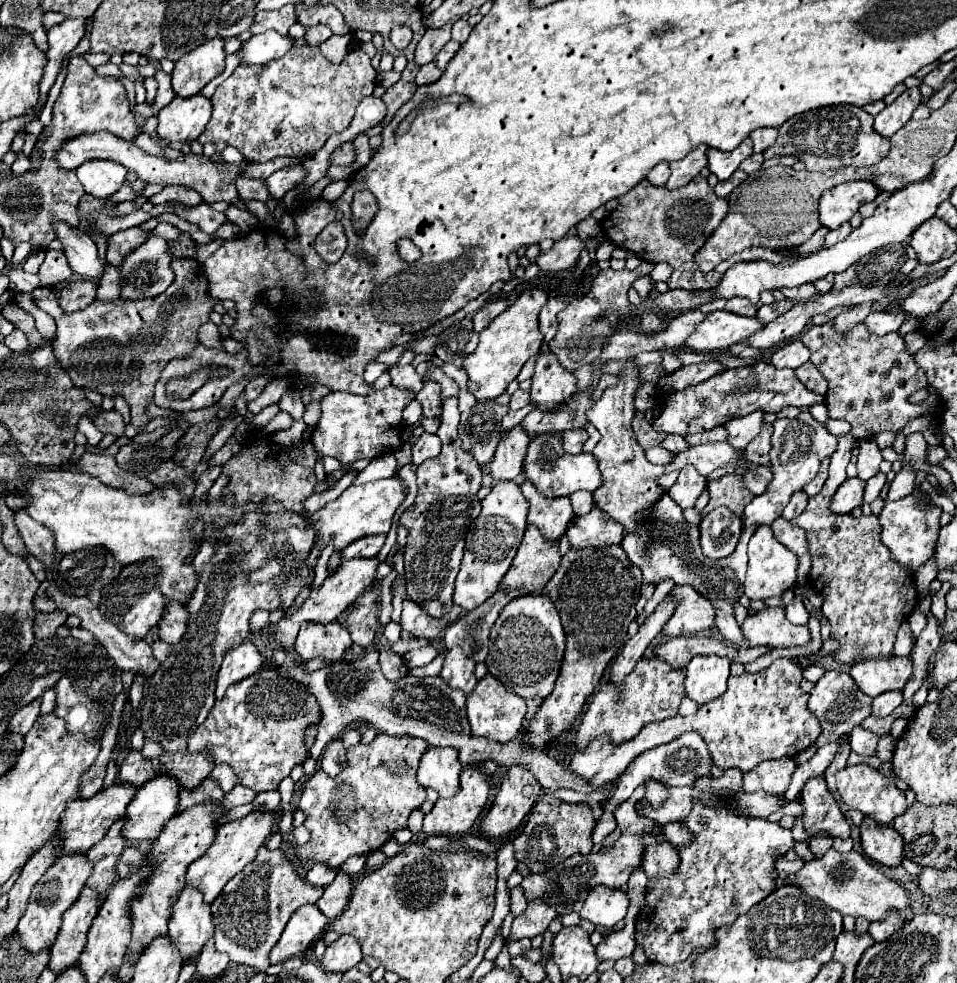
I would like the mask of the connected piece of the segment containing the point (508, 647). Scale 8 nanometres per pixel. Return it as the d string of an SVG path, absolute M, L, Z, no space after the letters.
M524 595L512 599L496 619L490 635L490 653L486 657L488 673L506 689L524 699L544 699L552 693L560 663L566 651L566 635L558 611L546 595Z

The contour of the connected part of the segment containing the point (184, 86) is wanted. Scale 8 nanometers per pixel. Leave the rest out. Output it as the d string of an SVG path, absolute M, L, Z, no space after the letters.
M210 39L202 47L190 51L174 63L172 89L178 97L192 97L202 91L206 83L224 71L224 45L222 39Z

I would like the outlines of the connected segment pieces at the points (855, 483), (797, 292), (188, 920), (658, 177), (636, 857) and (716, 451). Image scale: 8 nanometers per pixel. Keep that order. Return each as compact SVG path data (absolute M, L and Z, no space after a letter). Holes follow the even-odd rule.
M846 479L834 493L832 503L830 503L830 511L834 511L836 515L846 515L850 513L854 507L862 505L862 495L864 495L864 481L862 479Z
M806 283L806 285L802 285L802 287L782 289L782 293L784 293L784 297L786 297L786 299L790 299L792 303L808 301L808 299L812 299L812 297L816 297L816 295L818 295L818 291L816 291L816 287L814 287L812 283Z
M184 887L178 901L174 903L174 913L168 923L168 937L180 951L184 963L196 961L206 941L214 935L210 907L202 903L198 891Z
M662 161L662 163L658 163L658 165L648 173L646 179L648 179L652 185L664 185L668 177L670 177L670 167L668 167L666 161Z
M640 815L634 817L634 823L628 829L622 829L620 839L600 851L600 853L588 853L588 855L572 855L566 861L562 861L558 867L552 867L550 871L544 873L530 873L524 877L522 881L522 891L526 901L536 901L542 899L548 905L554 905L558 917L566 915L566 913L578 913L586 901L588 889L592 889L594 885L606 883L608 887L622 887L632 869L636 869L640 865L640 857L642 857L642 831L650 831L650 827L662 827L662 835L666 835L666 839L670 839L670 843L674 843L674 847L686 847L686 843L690 843L690 831L682 825L682 823L668 823L668 825L656 825L650 823L648 819L642 819ZM618 857L618 859L614 859Z
M704 443L704 445L694 445L688 447L682 453L674 453L672 461L666 465L666 473L680 471L684 465L696 467L700 475L708 475L714 469L728 465L728 463L740 463L744 459L742 451L734 451L728 443Z

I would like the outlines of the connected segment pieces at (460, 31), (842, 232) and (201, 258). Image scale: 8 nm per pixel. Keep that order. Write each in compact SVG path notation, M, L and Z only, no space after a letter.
M458 19L458 23L454 23L452 27L452 39L458 43L464 43L470 33L472 33L472 27L464 19Z
M849 222L843 223L840 227L830 230L825 236L824 247L831 247L836 243L843 241L852 232Z
M217 239L208 244L196 245L196 260L203 263L208 257L210 257L223 243L223 240Z

